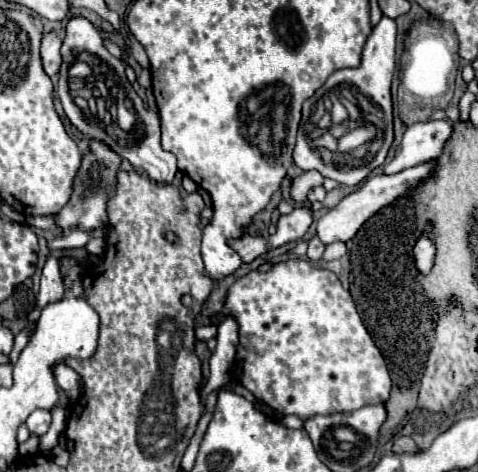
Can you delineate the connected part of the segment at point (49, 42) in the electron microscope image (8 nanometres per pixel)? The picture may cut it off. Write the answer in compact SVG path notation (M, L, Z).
M50 32L42 38L42 48L40 48L40 56L42 56L42 66L44 72L48 76L54 76L60 68L60 44L62 38L56 32Z

